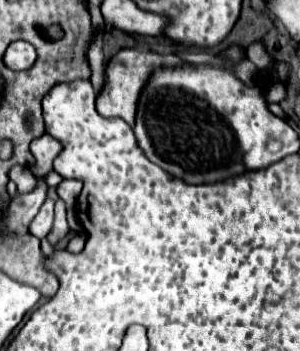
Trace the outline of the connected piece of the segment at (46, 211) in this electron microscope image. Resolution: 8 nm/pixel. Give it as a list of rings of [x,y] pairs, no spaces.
[[[46,200],[38,212],[38,216],[32,220],[30,224],[30,232],[36,238],[46,238],[52,230],[52,222],[54,222],[54,200]]]

